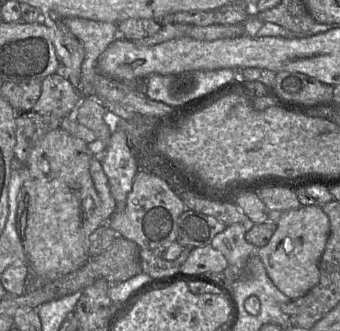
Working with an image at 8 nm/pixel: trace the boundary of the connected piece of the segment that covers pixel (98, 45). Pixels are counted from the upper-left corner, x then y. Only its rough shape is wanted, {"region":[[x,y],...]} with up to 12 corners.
{"region":[[79,17],[62,20],[83,44],[79,93],[92,96],[97,59],[118,26]]}

